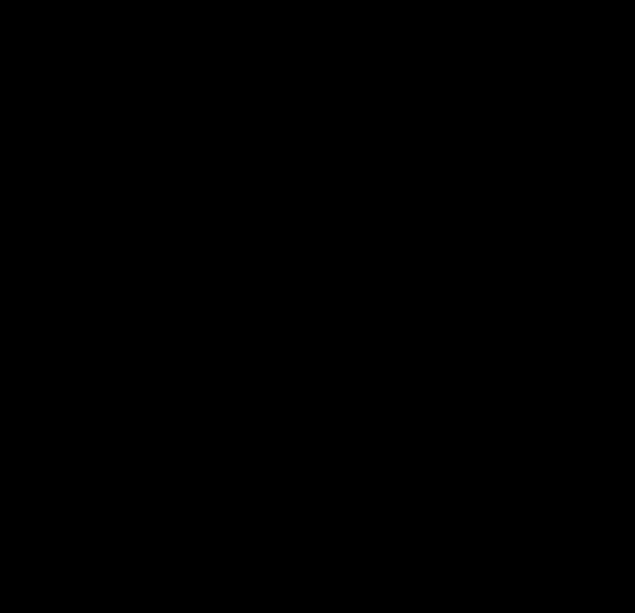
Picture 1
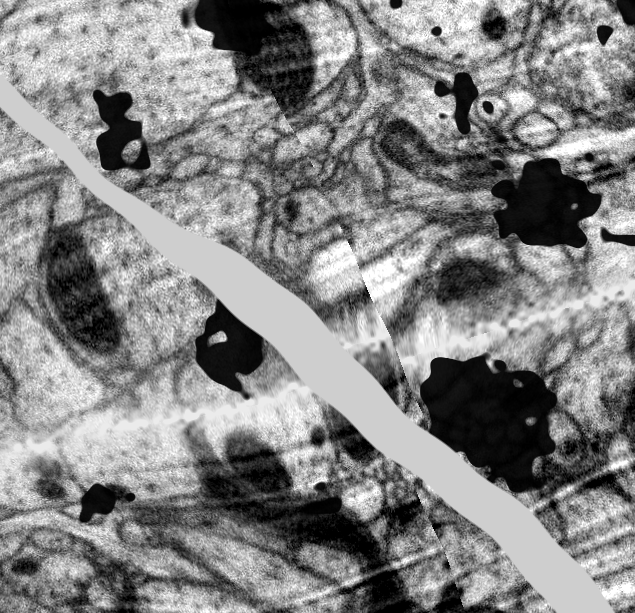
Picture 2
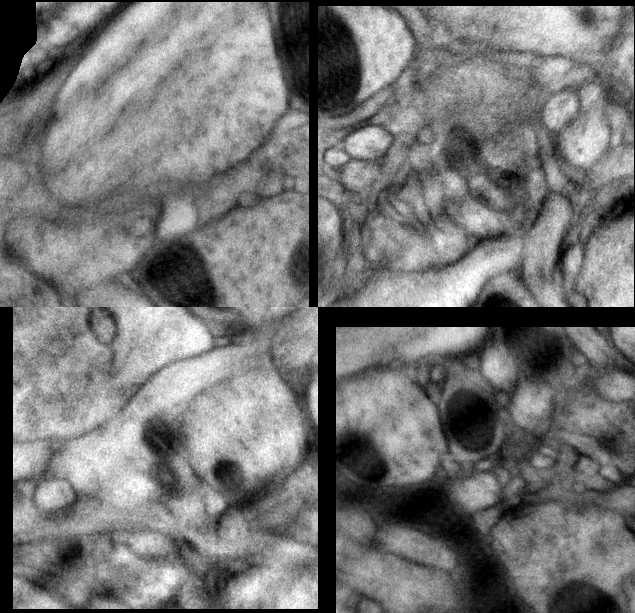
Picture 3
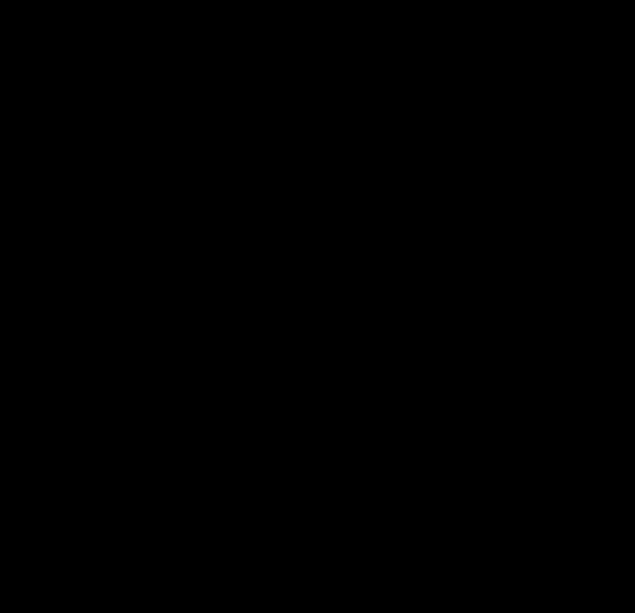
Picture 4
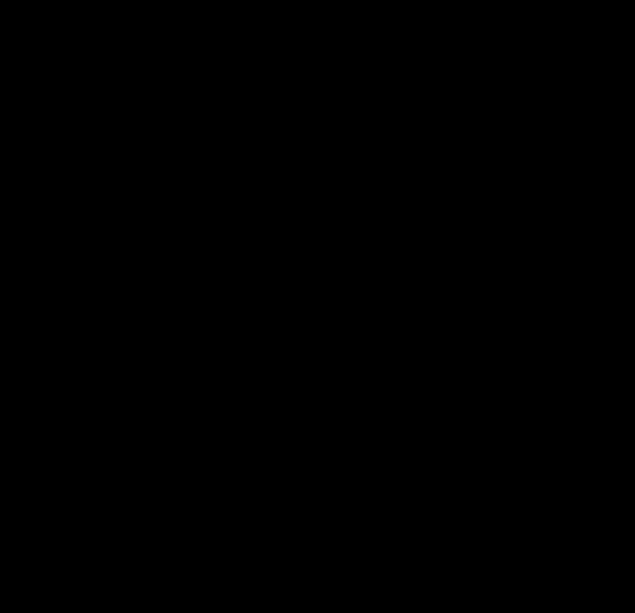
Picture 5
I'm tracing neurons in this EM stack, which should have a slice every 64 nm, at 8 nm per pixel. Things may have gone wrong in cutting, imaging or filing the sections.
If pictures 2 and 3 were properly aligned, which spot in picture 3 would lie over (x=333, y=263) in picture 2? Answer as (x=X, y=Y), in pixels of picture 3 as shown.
(x=401, y=300)

